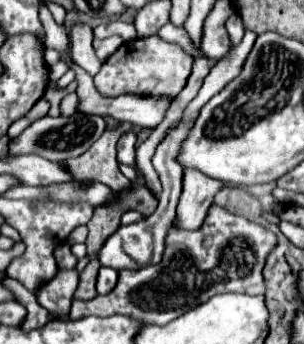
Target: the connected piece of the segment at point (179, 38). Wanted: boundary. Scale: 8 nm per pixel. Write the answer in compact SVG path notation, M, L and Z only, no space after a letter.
M166 23L166 25L158 31L158 37L162 37L162 39L168 41L168 43L180 45L180 47L186 49L186 53L192 55L192 57L204 57L204 53L194 45L194 41L190 39L190 35L188 35L186 29L182 29L182 27L176 27L176 25L172 25L172 23Z

